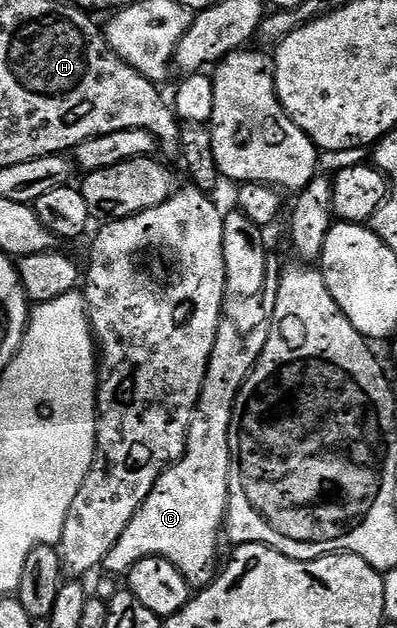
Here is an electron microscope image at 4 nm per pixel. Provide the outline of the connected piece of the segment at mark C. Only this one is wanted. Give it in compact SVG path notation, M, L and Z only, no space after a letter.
M230 318L219 321L205 382L187 431L187 449L176 464L163 471L149 498L145 498L129 526L125 526L125 534L117 538L117 546L105 554L101 565L104 573L123 578L141 558L160 556L181 570L192 589L202 590L215 579L215 559L219 556L219 536L221 540L231 485L229 426L241 386L255 369L266 341L266 327L242 332Z

